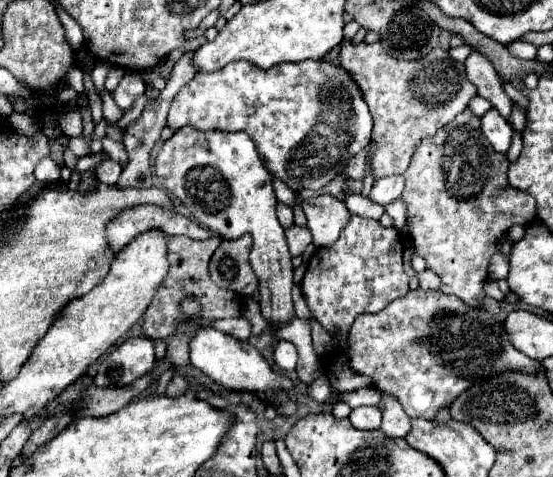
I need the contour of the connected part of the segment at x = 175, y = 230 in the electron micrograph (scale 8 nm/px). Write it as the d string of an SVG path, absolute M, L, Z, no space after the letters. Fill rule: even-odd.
M139 204L131 206L127 210L121 210L115 218L109 220L105 226L105 236L109 240L111 250L119 252L129 240L133 240L137 234L149 230L149 228L161 228L171 236L187 236L193 240L205 240L213 236L209 230L199 226L197 222L185 218L183 214L163 208L163 206L151 206L151 204Z

